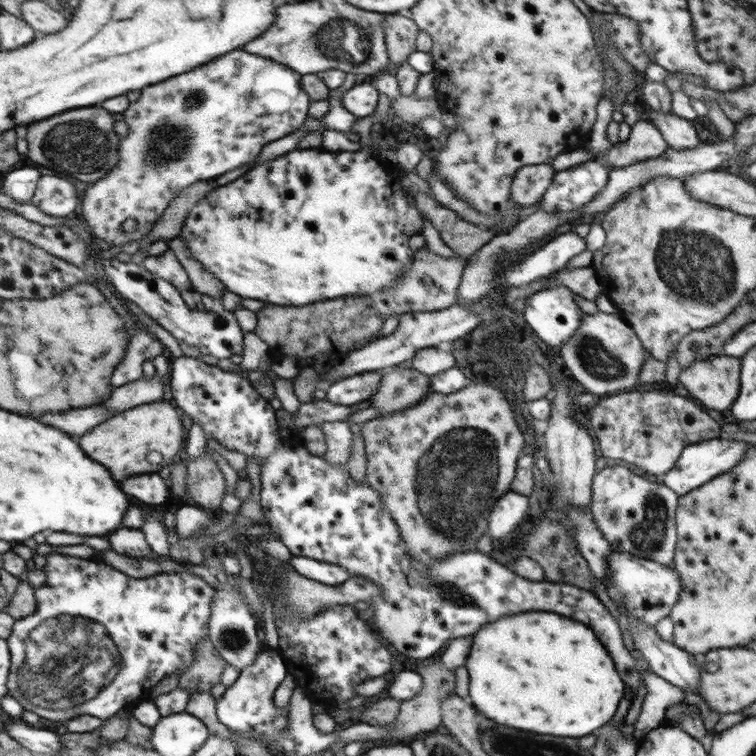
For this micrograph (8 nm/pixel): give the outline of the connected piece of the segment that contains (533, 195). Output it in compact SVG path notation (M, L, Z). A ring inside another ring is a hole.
M551 164L523 166L514 175L511 184L512 198L522 207L541 202L546 190L553 183L555 170Z

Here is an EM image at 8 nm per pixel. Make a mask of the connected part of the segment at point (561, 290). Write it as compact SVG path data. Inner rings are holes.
M554 286L530 295L526 299L523 315L537 336L556 351L560 350L565 342L569 342L571 336L575 336L577 330L581 328L581 320L585 313L574 301L572 290L566 286Z

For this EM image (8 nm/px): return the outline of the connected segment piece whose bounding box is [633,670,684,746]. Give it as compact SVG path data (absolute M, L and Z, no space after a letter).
M644 671L648 693L633 733L634 742L639 746L648 732L663 725L665 713L672 704L684 704L684 691L681 688L670 684L654 672Z

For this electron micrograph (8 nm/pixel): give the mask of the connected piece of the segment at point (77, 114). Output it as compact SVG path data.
M106 107L80 108L51 116L48 120L30 125L28 161L38 167L51 168L64 178L95 183L107 177L121 161L120 147L123 137L116 132L116 118Z

